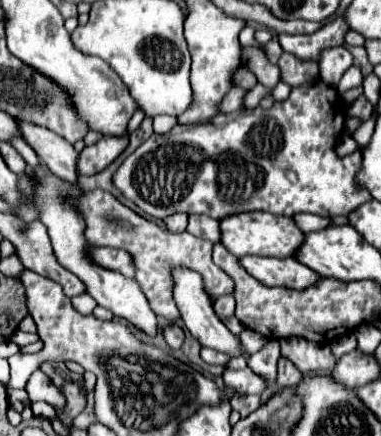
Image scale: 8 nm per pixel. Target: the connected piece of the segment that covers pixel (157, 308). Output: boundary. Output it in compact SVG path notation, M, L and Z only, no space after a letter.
M99 189L91 193L83 193L83 215L87 217L87 239L91 241L91 245L117 247L133 255L135 265L137 265L135 279L139 281L155 315L165 317L169 321L179 319L179 309L171 297L171 269L179 265L187 265L195 269L197 273L201 273L205 291L213 295L213 299L225 293L233 293L231 279L211 259L211 249L213 249L211 241L193 237L187 231L167 233L167 229L161 229L153 221L143 219L141 215L137 215L135 211L119 203L113 195L99 191Z

